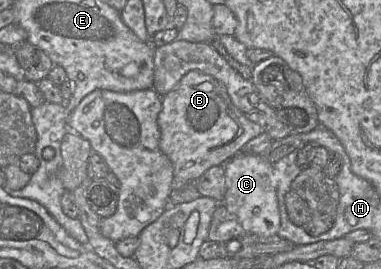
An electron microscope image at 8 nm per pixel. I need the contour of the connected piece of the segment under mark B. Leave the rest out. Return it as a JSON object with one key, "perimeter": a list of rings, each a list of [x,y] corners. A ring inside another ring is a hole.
{"perimeter":[[[199,70],[189,71],[174,89],[162,96],[158,125],[160,150],[174,168],[173,190],[196,183],[213,166],[224,166],[245,144],[264,132],[234,106],[221,82]]]}

